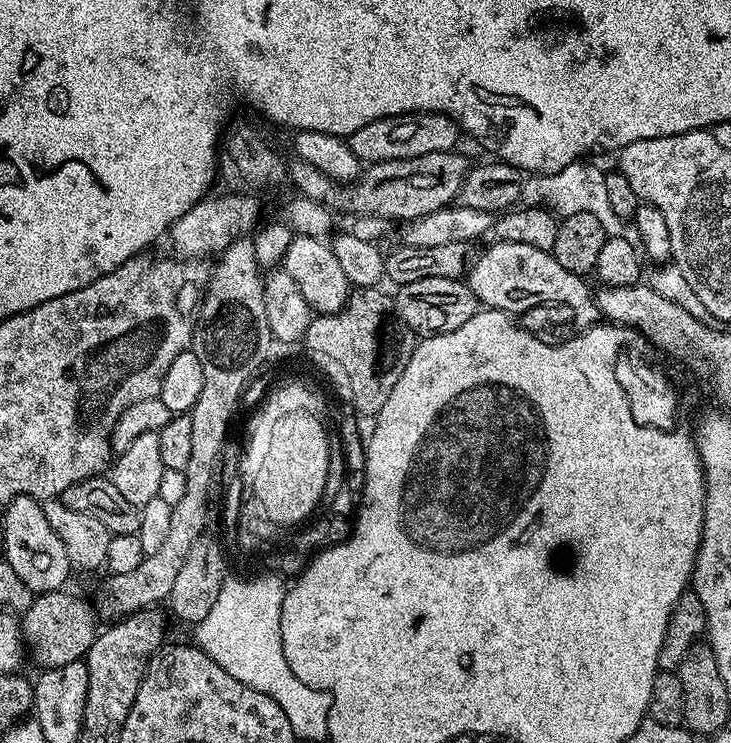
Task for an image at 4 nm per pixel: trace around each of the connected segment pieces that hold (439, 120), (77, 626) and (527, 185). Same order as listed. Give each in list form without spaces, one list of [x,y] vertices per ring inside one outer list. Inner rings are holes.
[[[412,112],[409,116],[378,118],[362,126],[362,130],[354,130],[354,134],[346,139],[354,158],[358,158],[361,165],[371,166],[391,160],[422,158],[422,154],[453,151],[462,139],[462,133],[460,125],[441,112]]]
[[[68,591],[33,595],[30,610],[26,610],[19,617],[27,651],[31,659],[33,656],[40,663],[41,669],[66,666],[66,662],[84,660],[98,635],[95,610],[82,597]]]
[[[579,160],[563,167],[562,170],[529,175],[523,184],[521,201],[528,206],[547,206],[555,215],[566,217],[570,214],[593,214],[601,222],[607,237],[622,236],[635,248],[640,248],[640,235],[633,221],[617,214],[607,193],[607,173],[590,160]]]

